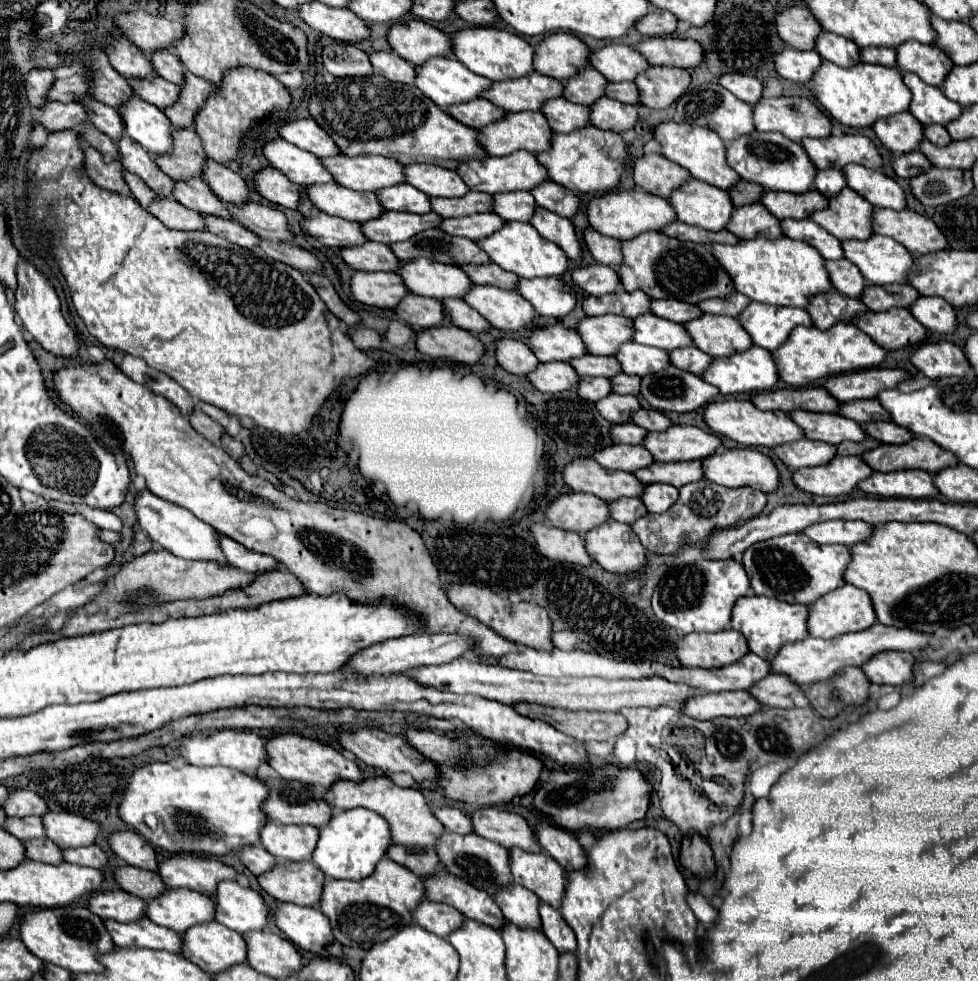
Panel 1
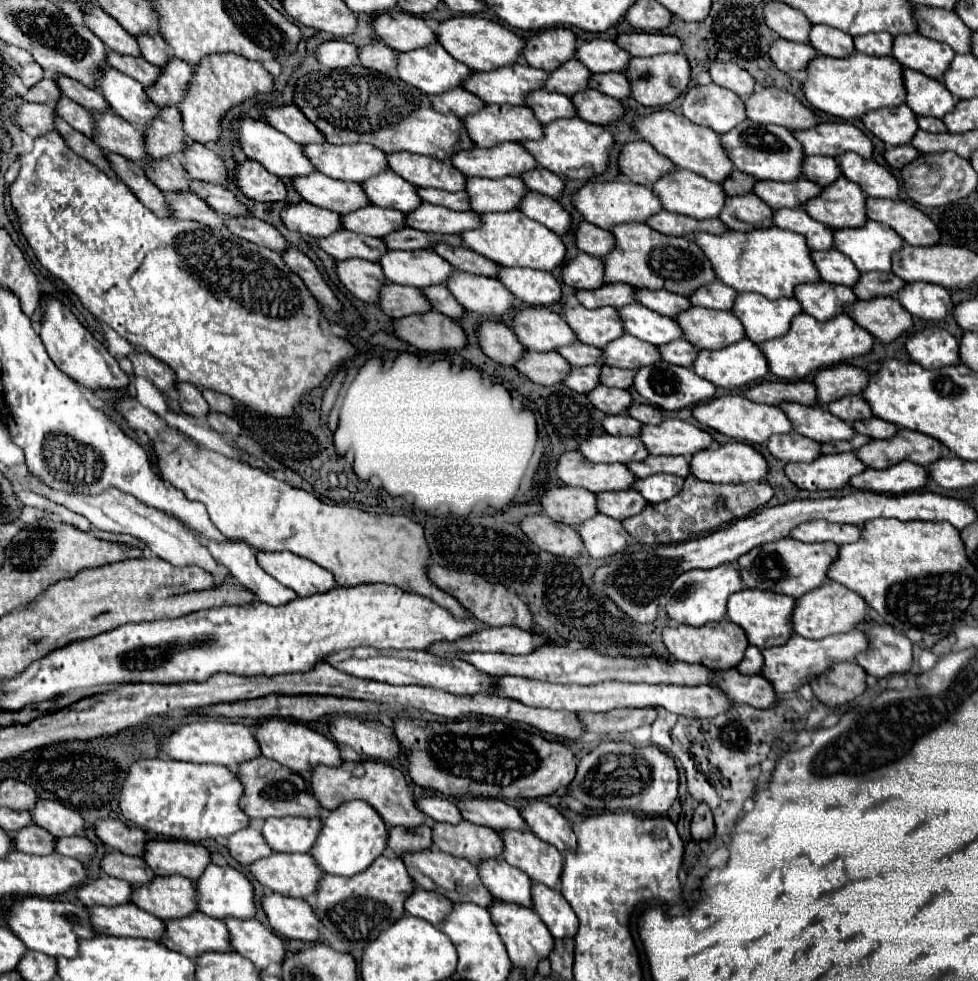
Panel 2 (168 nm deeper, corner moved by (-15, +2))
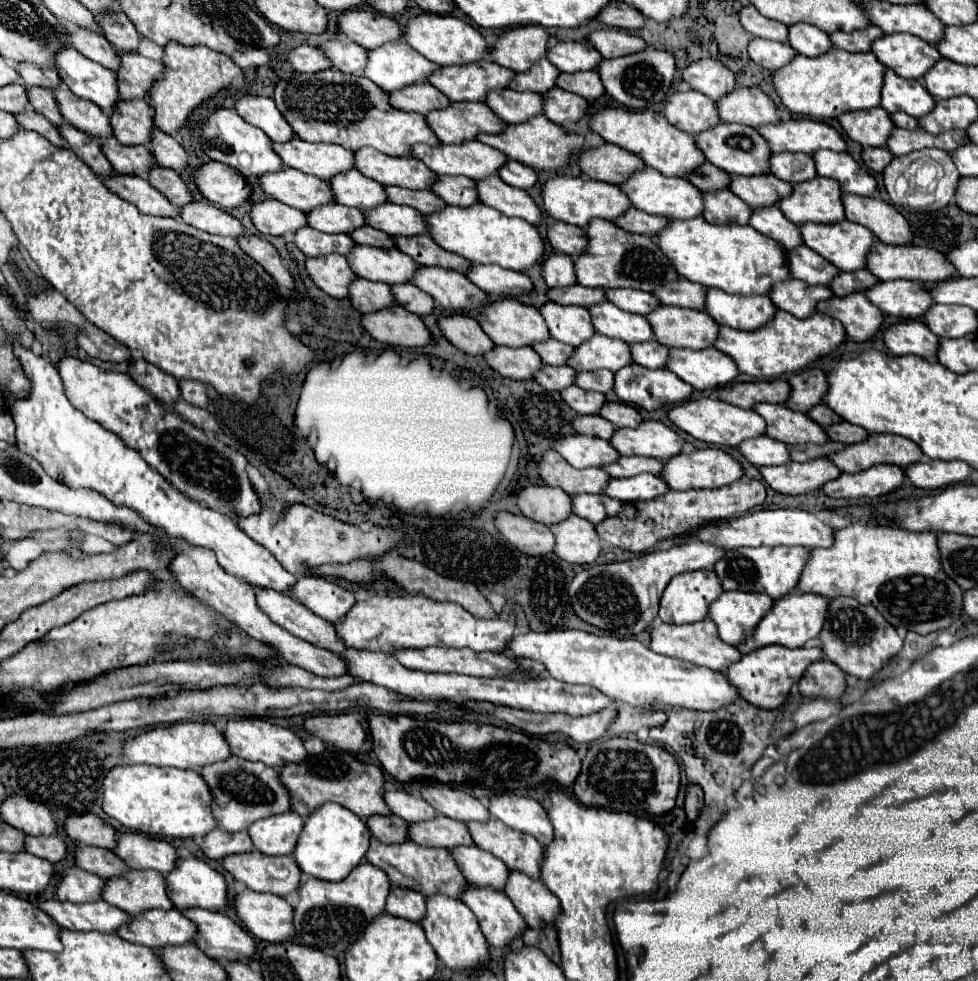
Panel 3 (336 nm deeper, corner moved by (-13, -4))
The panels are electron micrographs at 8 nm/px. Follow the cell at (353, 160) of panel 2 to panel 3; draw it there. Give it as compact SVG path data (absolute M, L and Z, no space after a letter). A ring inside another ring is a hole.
M295 139L273 143L273 151L281 157L283 165L315 175L323 181L353 169L353 153L333 143L307 143L303 139Z

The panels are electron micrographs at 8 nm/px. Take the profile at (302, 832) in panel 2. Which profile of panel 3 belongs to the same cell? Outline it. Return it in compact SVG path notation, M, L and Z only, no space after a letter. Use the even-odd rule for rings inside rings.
M289 811L279 813L273 817L265 817L261 821L255 821L249 825L247 833L255 845L265 855L291 855L293 845L297 843L297 837L301 833L303 819Z

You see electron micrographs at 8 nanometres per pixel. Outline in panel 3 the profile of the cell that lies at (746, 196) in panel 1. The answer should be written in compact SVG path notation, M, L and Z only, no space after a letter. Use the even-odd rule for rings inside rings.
M705 163L701 169L689 173L689 181L701 191L717 191L717 189L727 189L729 175L717 169L715 165Z

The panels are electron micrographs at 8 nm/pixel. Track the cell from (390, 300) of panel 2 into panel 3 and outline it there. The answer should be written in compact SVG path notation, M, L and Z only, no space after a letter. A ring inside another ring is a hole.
M353 279L349 285L349 301L359 313L371 313L385 309L393 303L391 289L385 283L373 283L367 279Z

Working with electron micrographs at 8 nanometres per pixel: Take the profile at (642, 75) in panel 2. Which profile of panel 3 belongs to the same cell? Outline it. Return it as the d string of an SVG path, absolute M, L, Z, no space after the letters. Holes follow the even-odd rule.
M647 47L641 53L631 53L617 59L601 59L601 65L597 65L597 73L603 81L605 91L615 101L629 109L649 109L651 105L665 99L675 75L675 59L667 51Z

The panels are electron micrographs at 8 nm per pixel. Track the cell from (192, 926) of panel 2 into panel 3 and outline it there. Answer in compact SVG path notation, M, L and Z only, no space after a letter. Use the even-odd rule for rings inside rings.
M177 909L141 911L131 917L129 925L121 925L121 929L117 931L117 935L121 935L125 941L139 943L151 949L191 943L195 933L195 923Z

